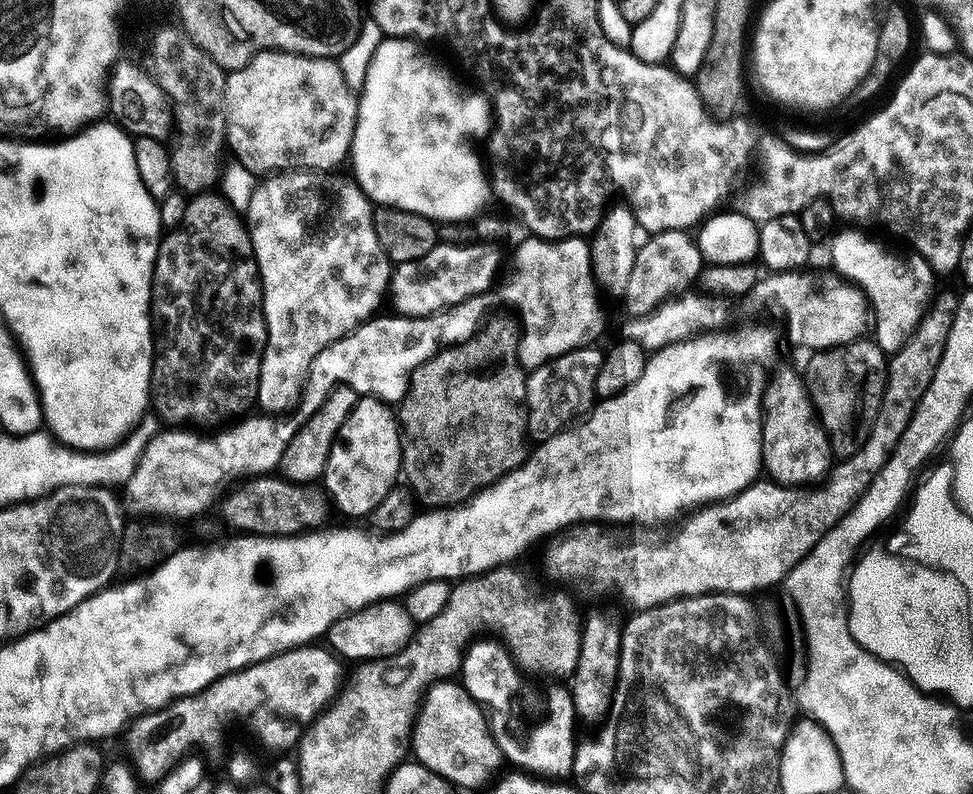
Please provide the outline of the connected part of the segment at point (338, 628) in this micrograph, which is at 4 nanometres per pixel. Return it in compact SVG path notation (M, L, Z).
M389 598L367 604L366 607L359 608L356 612L338 618L338 622L328 627L326 640L329 640L327 643L331 651L345 661L346 659L352 660L351 662L378 660L393 656L395 652L408 645L412 637L416 635L417 627L417 621L412 619L407 603L396 598Z

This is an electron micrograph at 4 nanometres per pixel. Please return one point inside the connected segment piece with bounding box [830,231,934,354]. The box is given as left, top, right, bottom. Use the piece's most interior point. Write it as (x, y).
(899, 288)

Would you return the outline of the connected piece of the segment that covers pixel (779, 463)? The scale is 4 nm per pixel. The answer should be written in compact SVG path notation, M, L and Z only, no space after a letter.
M792 368L780 373L762 404L766 413L762 420L763 471L777 484L812 486L823 481L834 464L832 442L812 407L807 383L801 375L799 378Z

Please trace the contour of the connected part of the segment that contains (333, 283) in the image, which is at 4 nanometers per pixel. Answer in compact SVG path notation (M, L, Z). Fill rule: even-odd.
M279 170L265 175L257 183L252 197L246 209L246 223L248 232L252 236L252 249L256 255L256 265L260 271L260 284L264 287L264 317L268 322L268 341L264 347L264 357L260 363L260 382L258 394L256 395L259 407L267 415L280 418L283 412L299 409L300 399L304 397L304 389L308 383L310 368L314 358L326 350L334 342L338 342L346 334L350 334L367 320L377 315L380 303L385 303L386 293L390 288L390 281L394 271L388 255L382 250L378 242L378 234L374 230L374 218L372 217L374 205L368 195L360 188L351 175L339 176L336 170Z

